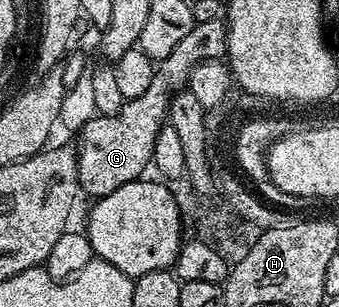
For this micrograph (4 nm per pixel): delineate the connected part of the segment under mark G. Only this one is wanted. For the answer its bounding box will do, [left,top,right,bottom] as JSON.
[76,20,228,200]

